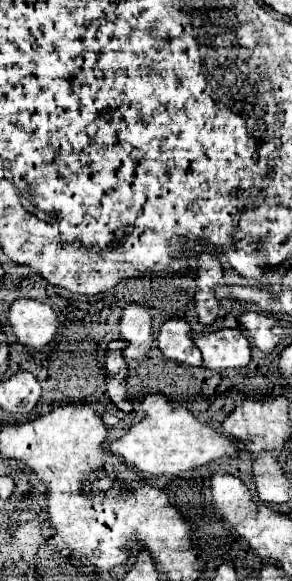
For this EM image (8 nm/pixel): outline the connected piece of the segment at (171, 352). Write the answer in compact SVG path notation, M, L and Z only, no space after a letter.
M180 318L164 320L156 336L158 348L166 358L172 358L190 366L202 366L200 350L194 346L190 332L192 332L190 326Z

